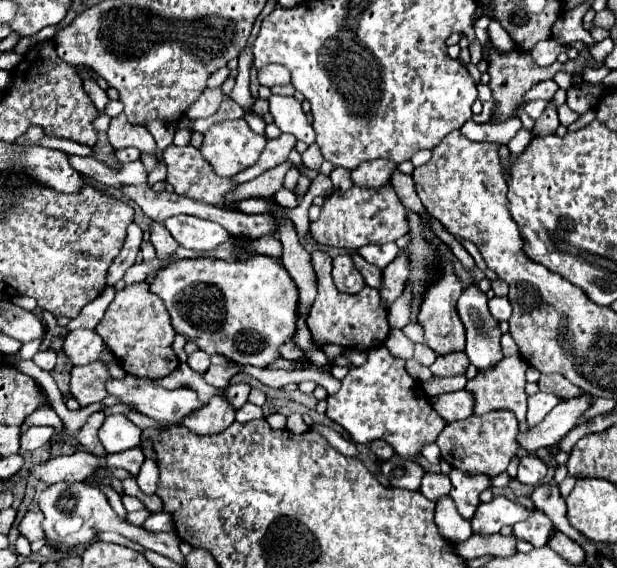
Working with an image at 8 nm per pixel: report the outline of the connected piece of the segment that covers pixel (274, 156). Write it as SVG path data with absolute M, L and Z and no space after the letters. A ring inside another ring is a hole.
M282 133L276 139L270 139L257 163L233 176L231 178L232 181L238 184L245 183L246 181L255 179L258 175L264 173L264 171L288 161L294 143L296 143L296 137L288 135L288 133Z

